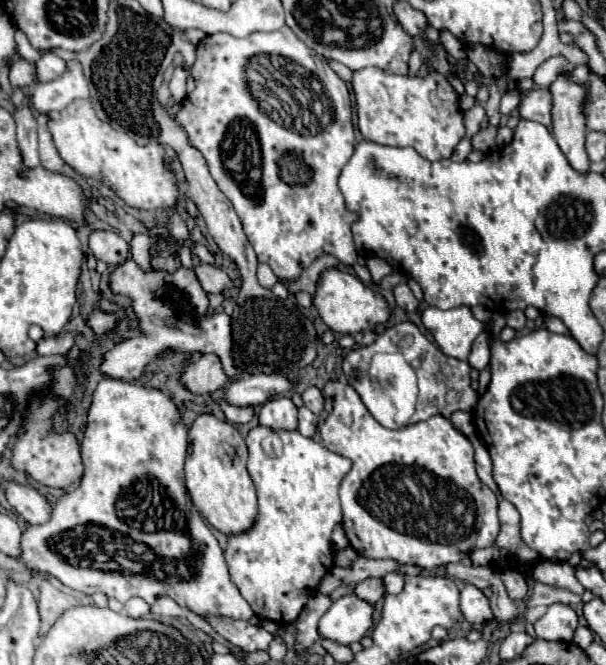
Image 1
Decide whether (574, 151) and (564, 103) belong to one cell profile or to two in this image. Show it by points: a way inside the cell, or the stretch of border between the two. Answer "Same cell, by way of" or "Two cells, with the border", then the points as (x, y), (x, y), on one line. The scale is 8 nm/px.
Same cell, by way of (575, 150), (570, 138)

